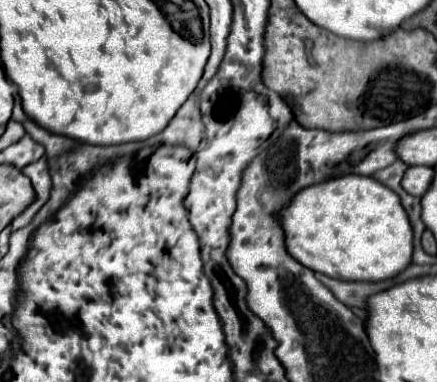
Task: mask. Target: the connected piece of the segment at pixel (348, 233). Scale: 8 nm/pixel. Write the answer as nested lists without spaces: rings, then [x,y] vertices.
[[[353,173],[309,185],[303,191],[297,191],[289,205],[277,213],[277,217],[281,219],[281,229],[285,233],[287,253],[311,271],[319,271],[327,277],[343,281],[381,281],[397,275],[411,263],[413,231],[409,217],[397,195],[373,177]]]

